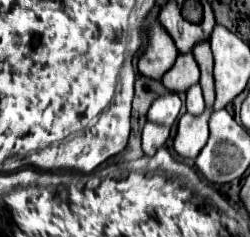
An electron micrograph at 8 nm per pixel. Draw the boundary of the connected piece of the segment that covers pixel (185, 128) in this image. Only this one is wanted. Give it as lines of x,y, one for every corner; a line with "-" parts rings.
204,109
202,115
184,113
178,123
178,133
174,137
174,149
180,157
194,159
208,141
208,121
212,109

